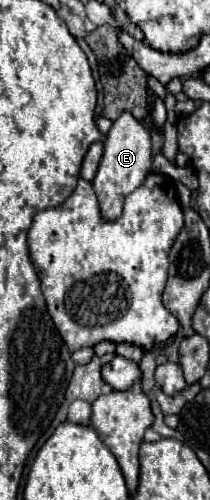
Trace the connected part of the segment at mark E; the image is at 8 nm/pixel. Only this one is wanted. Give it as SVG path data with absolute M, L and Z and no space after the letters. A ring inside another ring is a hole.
M123 112L107 132L103 158L99 162L99 170L93 178L93 190L97 194L101 218L107 222L113 222L121 216L123 200L127 194L131 194L135 188L143 184L147 174L151 172L151 136L149 132L129 114Z

